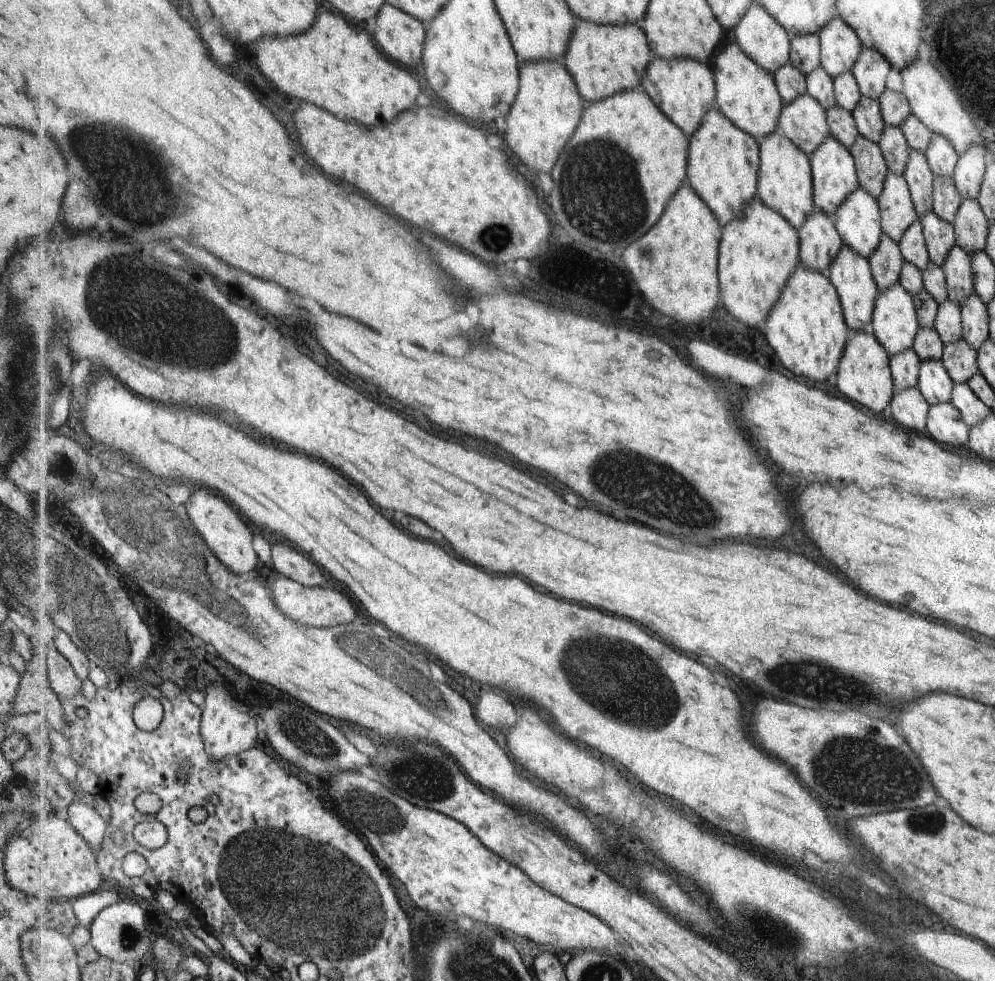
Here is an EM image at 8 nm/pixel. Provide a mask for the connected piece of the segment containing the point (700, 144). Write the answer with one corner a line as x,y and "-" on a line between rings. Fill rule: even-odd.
717,106
710,109
704,122
695,131
690,140
690,155
688,166
687,183
692,189
712,208
720,223
728,225
737,216
743,214
747,204
758,196
760,174
760,142
756,137
740,129
732,120

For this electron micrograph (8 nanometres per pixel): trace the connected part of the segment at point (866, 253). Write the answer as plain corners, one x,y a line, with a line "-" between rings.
865,189
856,190
840,206
834,218
844,244
868,259
880,250
881,207

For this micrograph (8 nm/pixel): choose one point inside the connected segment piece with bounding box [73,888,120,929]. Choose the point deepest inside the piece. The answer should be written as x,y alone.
87,907

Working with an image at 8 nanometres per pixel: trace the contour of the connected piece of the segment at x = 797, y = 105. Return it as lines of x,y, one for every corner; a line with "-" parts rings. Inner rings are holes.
808,93
791,104
784,104
778,128
810,157
833,137
827,109

